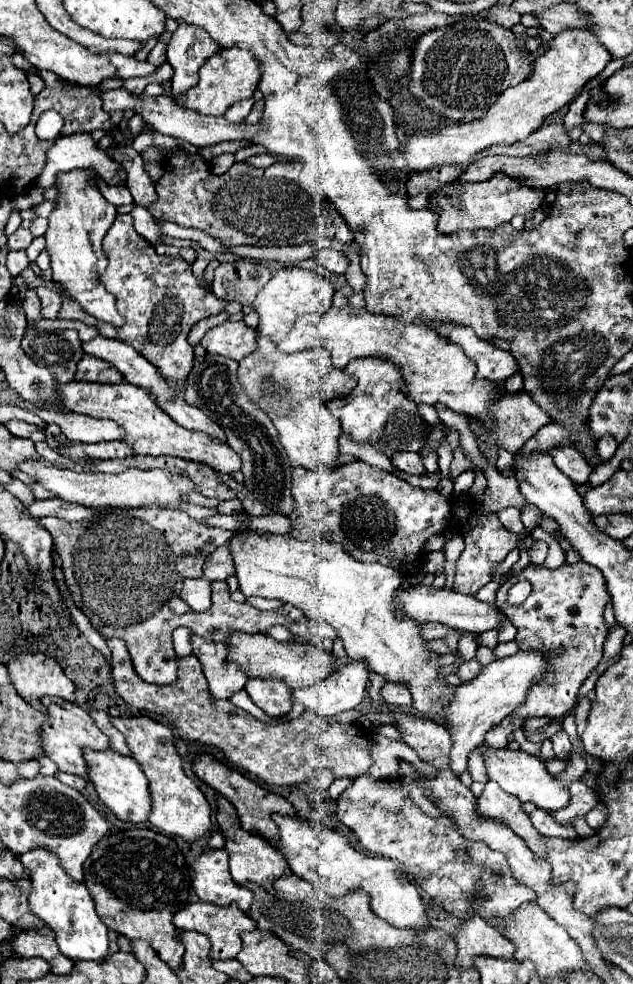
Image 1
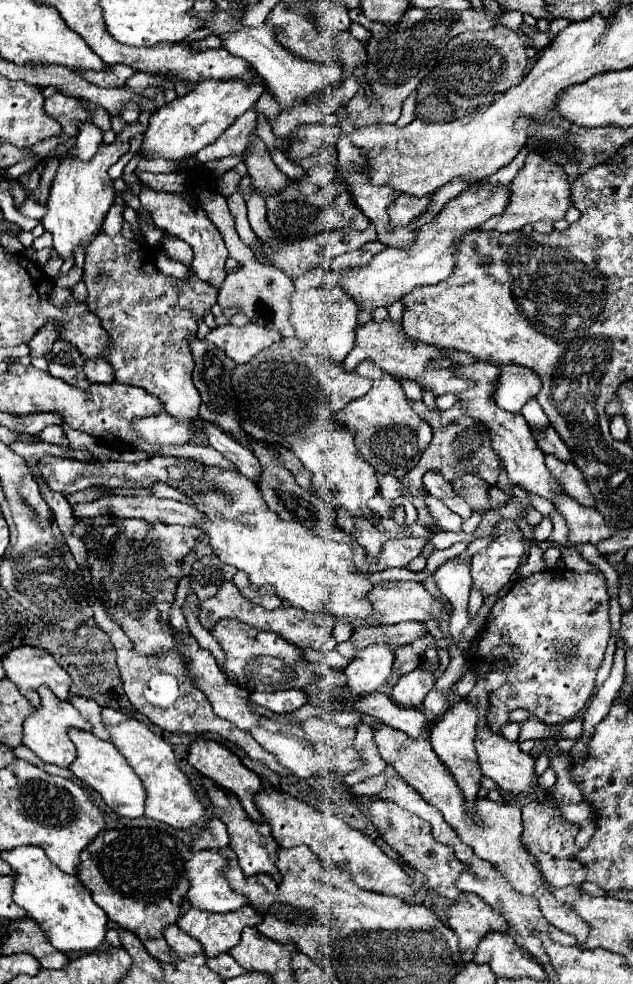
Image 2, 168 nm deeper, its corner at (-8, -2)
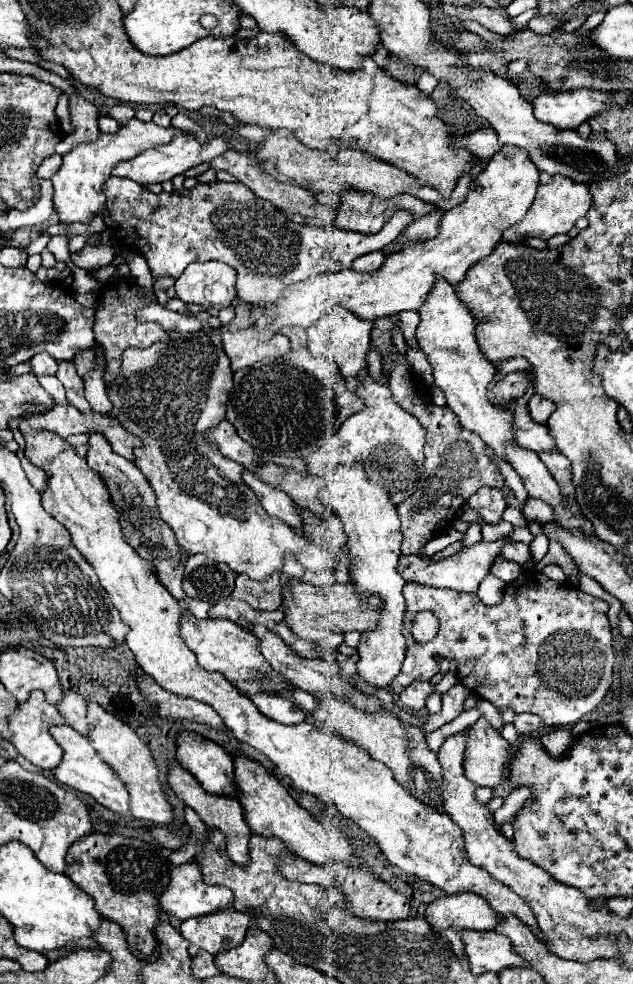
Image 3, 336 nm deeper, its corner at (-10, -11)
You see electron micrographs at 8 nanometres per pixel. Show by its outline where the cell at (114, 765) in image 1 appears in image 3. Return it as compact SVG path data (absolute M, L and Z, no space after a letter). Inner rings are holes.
M56 725L50 727L50 735L54 737L54 741L62 747L64 757L60 761L58 767L52 769L52 775L58 783L72 787L76 791L82 791L90 797L94 797L98 803L102 803L104 807L108 807L114 813L120 815L130 815L130 799L128 799L128 791L122 785L122 781L118 779L118 775L114 775L114 771L98 757L98 753L90 747L88 739L80 733L76 733L70 725Z

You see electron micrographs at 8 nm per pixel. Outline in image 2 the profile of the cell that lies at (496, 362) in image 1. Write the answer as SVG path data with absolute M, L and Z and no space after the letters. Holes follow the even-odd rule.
M500 364L500 376L494 388L494 400L508 412L520 412L520 408L540 392L540 378L526 366Z

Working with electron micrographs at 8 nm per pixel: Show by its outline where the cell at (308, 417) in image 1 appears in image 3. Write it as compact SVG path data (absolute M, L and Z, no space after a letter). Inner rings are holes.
M354 463L350 467L338 465L324 479L324 503L340 517L340 521L344 523L344 533L348 535L350 575L354 579L354 589L358 591L358 595L366 593L378 595L378 599L382 599L382 619L378 619L378 627L374 631L364 631L358 645L358 673L372 687L386 687L400 673L406 651L406 641L402 637L406 610L402 587L406 585L406 581L396 571L396 563L402 555L400 517L394 503L390 503L388 493L382 487L368 483L362 463Z

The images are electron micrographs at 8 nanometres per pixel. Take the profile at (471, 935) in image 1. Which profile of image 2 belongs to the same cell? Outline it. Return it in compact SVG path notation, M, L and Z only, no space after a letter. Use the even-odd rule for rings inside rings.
M464 894L460 902L448 908L448 926L460 938L460 950L474 952L478 942L490 932L508 932L504 918L490 910L488 904L476 894Z

